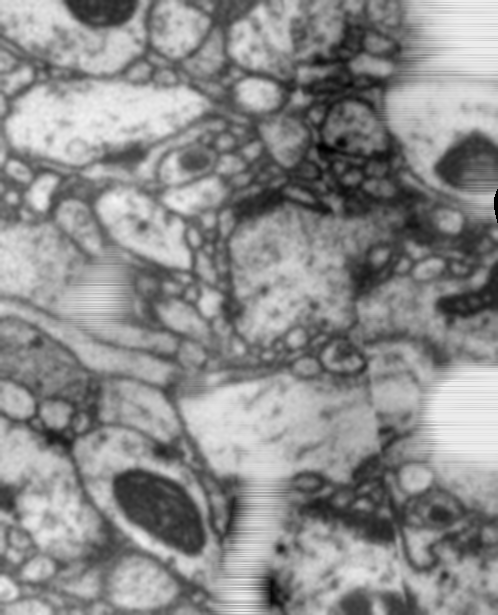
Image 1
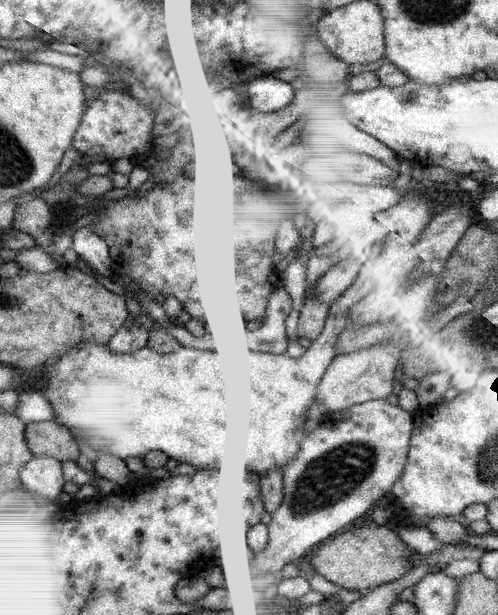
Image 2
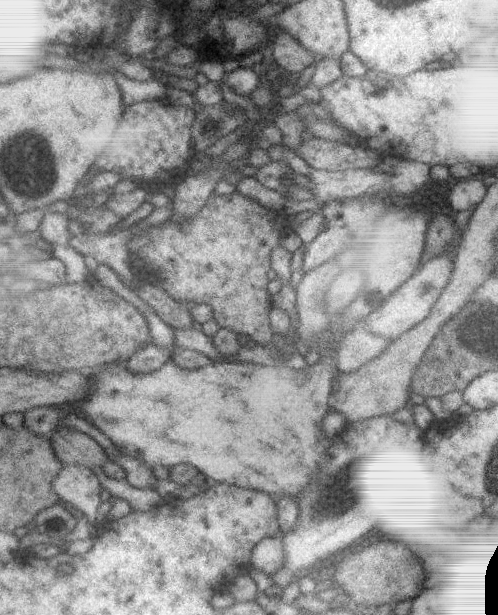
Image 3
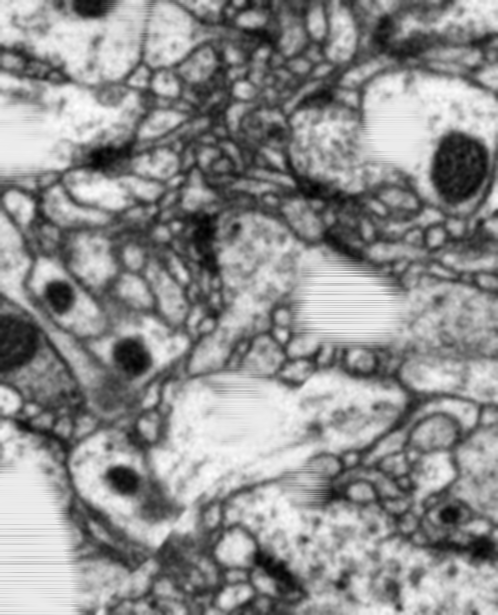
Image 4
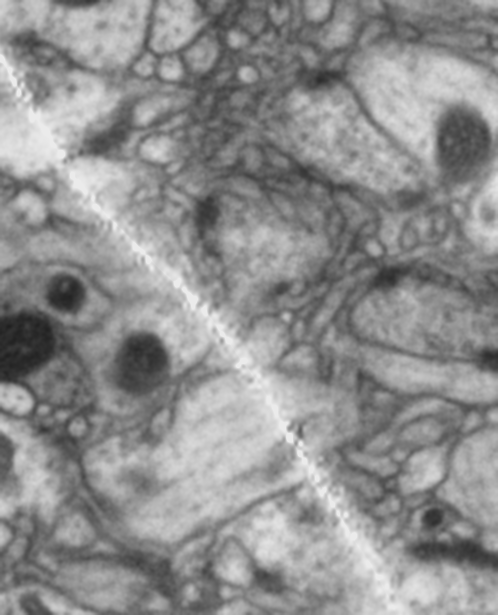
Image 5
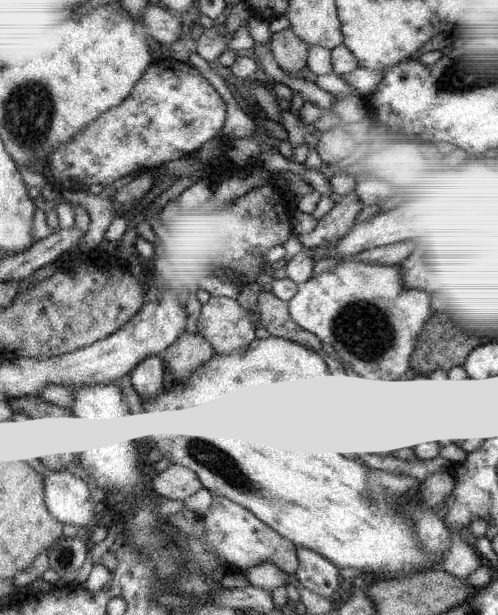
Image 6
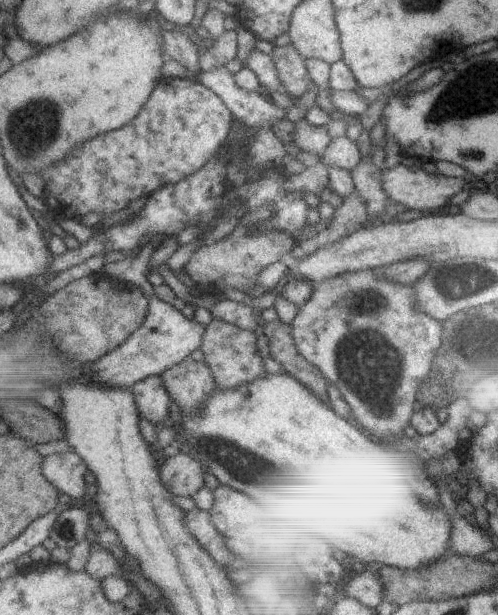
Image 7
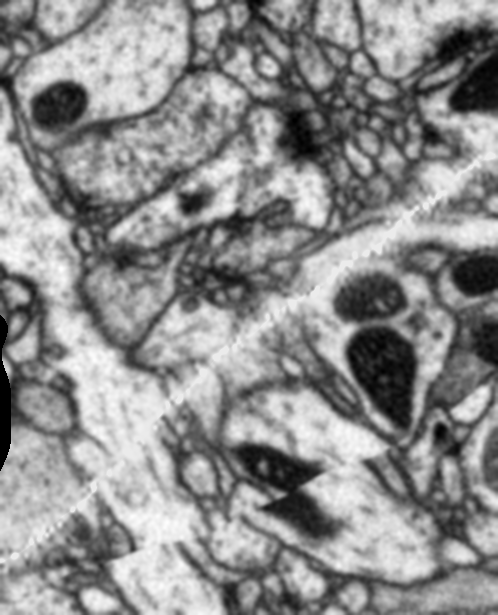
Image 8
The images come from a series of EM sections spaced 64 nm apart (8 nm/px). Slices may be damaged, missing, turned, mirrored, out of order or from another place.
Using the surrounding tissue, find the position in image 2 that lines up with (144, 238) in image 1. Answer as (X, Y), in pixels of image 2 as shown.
(369, 225)

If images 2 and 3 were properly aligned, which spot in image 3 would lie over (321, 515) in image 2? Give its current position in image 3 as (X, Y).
(334, 530)

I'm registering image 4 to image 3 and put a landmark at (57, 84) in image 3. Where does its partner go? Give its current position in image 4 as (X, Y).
(431, 93)

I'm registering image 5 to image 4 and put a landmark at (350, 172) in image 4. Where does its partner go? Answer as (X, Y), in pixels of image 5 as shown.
(354, 156)

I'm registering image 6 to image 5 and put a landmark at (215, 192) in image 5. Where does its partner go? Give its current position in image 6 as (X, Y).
(276, 188)

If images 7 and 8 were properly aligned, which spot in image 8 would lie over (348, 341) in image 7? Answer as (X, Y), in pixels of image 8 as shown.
(359, 337)

